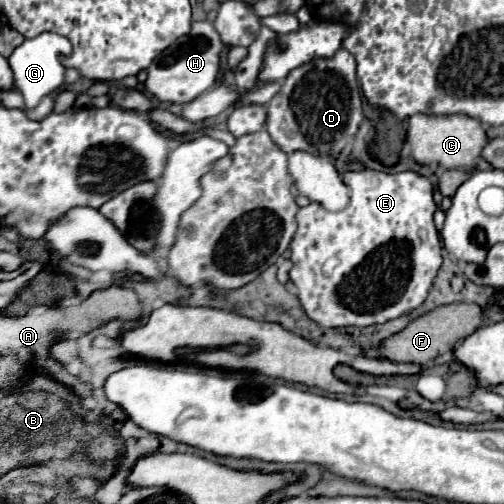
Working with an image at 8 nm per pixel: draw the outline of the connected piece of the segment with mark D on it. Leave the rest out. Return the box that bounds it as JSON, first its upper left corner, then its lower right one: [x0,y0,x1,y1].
[265,48,363,156]

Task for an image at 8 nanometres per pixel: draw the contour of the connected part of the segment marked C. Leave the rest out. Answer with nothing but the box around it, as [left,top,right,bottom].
[407,114,487,170]

